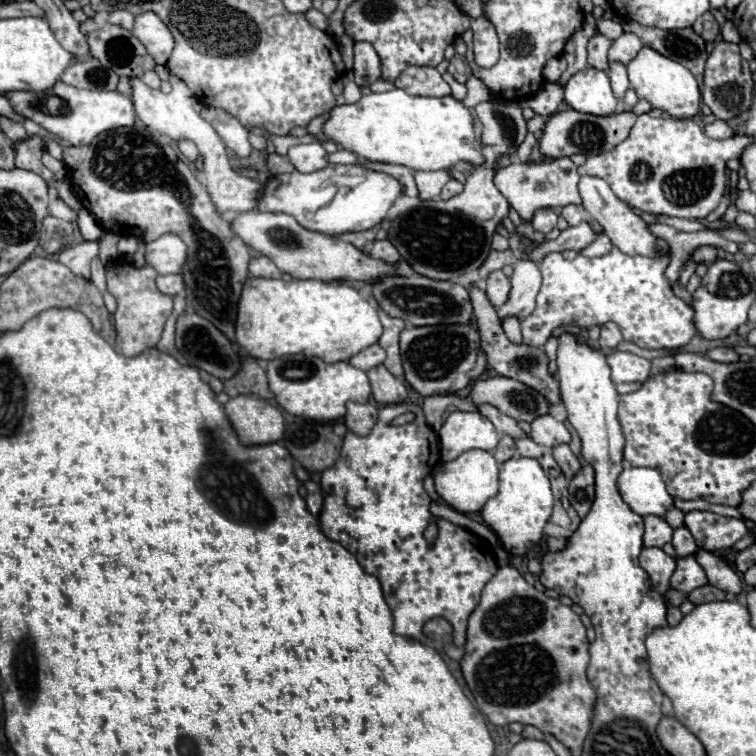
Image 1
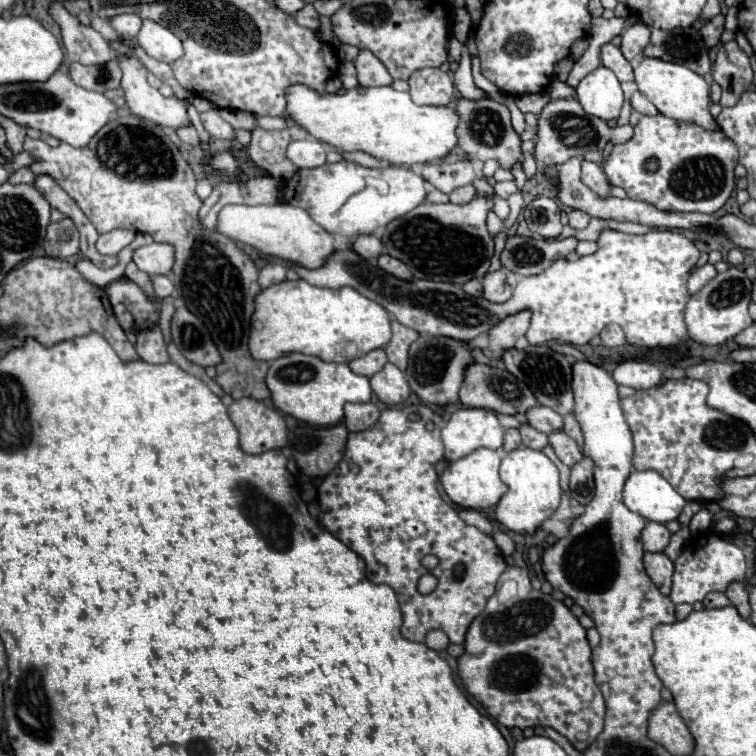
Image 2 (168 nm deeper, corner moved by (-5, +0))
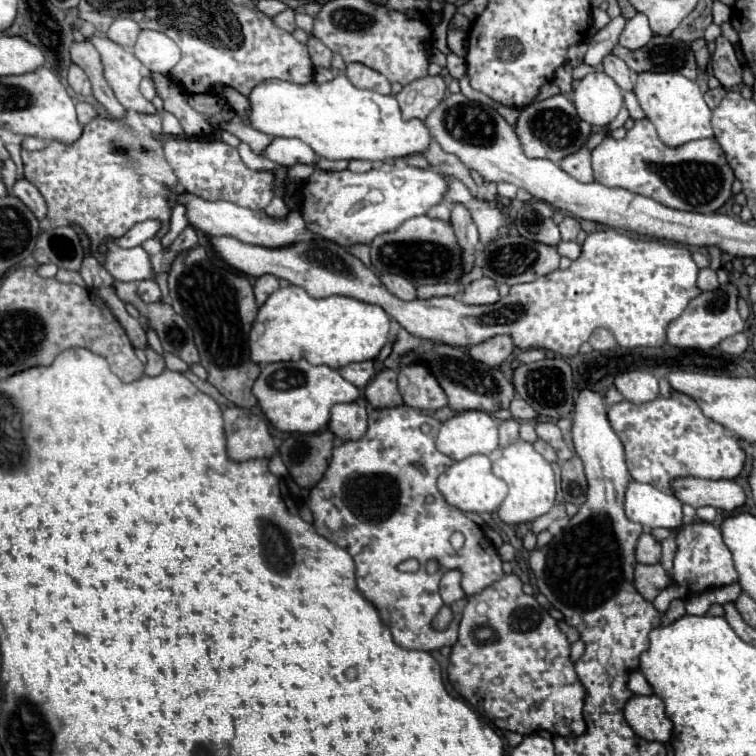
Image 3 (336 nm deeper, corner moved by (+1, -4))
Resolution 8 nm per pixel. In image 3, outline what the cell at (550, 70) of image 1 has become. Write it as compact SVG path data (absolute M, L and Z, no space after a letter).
M565 64L565 66L561 66L557 72L555 72L555 84L565 92L565 94L569 94L571 90L573 90L573 78L571 78L571 66L569 64Z

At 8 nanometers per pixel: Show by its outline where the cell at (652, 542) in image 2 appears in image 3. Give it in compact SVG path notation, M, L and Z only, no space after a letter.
M643 532L637 542L637 562L657 564L659 558L661 558L661 544L649 532Z

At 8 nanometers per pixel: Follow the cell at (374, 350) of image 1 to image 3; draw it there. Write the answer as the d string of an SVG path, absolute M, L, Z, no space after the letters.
M365 360L365 362L347 364L347 366L343 366L339 372L341 372L341 376L343 376L347 382L355 384L357 388L363 388L363 386L371 380L371 376L373 376L373 372L375 372L375 366L373 366L373 360Z

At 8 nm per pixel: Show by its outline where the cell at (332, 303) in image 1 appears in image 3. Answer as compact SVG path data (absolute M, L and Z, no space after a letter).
M285 286L275 290L253 322L249 334L251 360L255 364L301 360L307 352L309 364L325 364L343 368L351 362L373 360L389 340L389 316L381 306L359 302L347 296L311 298L299 286Z

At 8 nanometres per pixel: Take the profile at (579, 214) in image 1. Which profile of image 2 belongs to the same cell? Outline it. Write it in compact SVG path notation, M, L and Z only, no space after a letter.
M571 210L569 212L569 226L575 228L575 230L583 230L589 224L589 220L591 220L591 216L587 216L581 210Z

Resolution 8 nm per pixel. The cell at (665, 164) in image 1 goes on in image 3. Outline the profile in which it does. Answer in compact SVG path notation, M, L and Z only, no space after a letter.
M643 118L625 134L623 140L607 136L593 150L595 180L609 188L625 188L629 192L649 196L659 204L675 210L709 214L719 210L731 196L733 170L727 164L725 152L715 138L693 140L677 148L669 148L657 136L655 126Z

